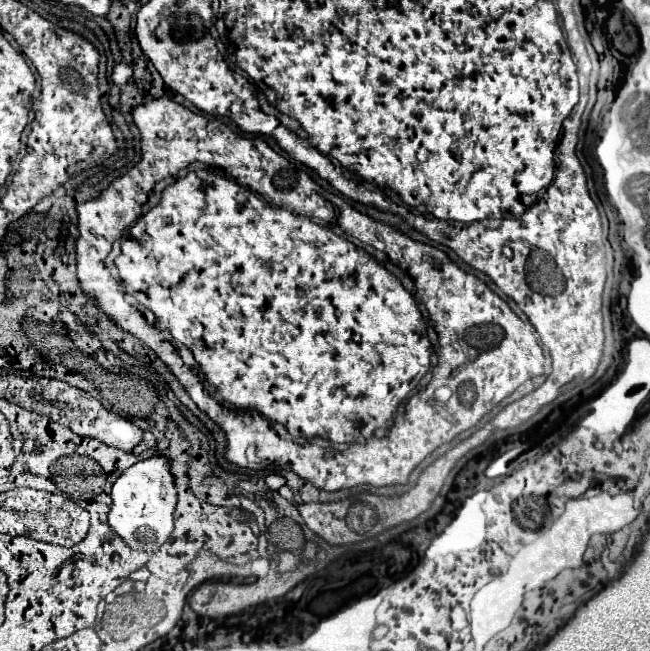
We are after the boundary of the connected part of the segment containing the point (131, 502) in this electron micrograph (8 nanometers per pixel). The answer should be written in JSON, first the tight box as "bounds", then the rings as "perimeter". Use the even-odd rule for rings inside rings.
{"bounds":[110,454,178,550],"perimeter":[[[156,454],[148,460],[130,466],[112,486],[114,506],[110,510],[110,528],[134,550],[158,550],[174,530],[174,512],[178,504],[178,490],[170,466],[170,458]]]}

